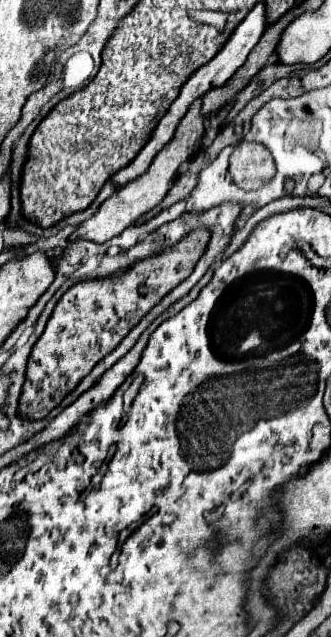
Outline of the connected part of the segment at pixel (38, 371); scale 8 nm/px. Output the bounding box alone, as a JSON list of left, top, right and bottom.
[19,229,207,419]

